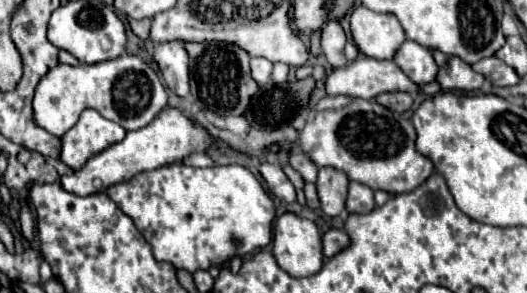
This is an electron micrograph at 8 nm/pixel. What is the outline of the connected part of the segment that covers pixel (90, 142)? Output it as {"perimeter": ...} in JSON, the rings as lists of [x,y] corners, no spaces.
{"perimeter":[[[85,109],[79,121],[61,137],[61,161],[71,169],[81,169],[93,153],[101,153],[125,137],[125,129],[101,117],[95,109]]]}

